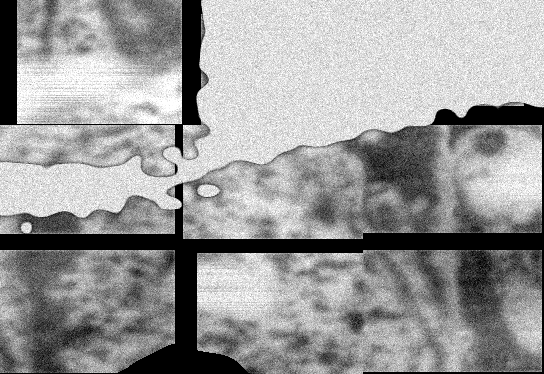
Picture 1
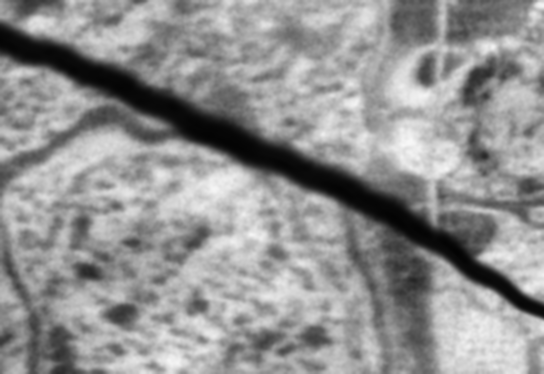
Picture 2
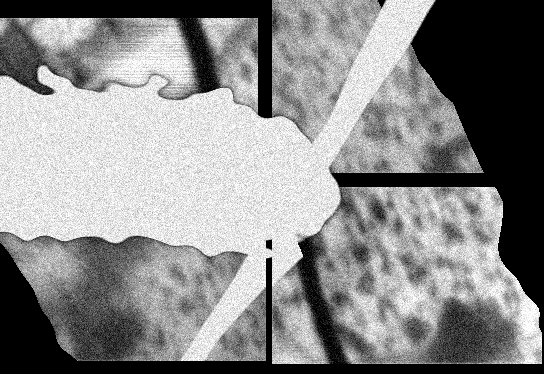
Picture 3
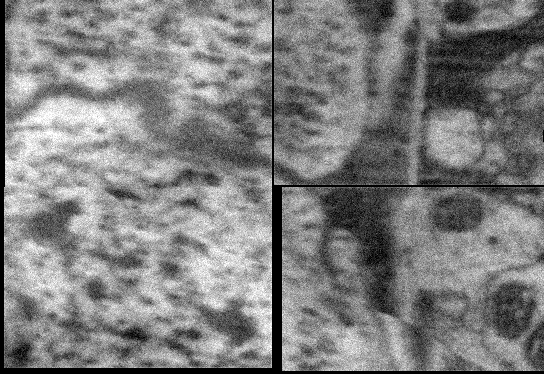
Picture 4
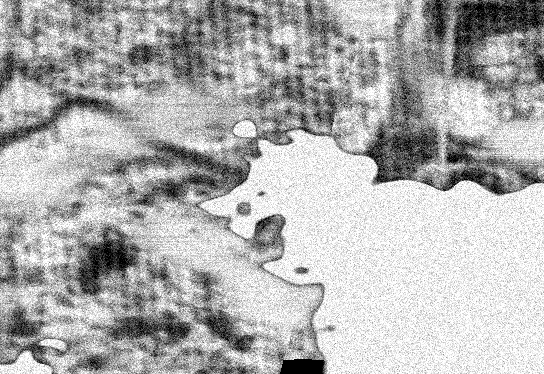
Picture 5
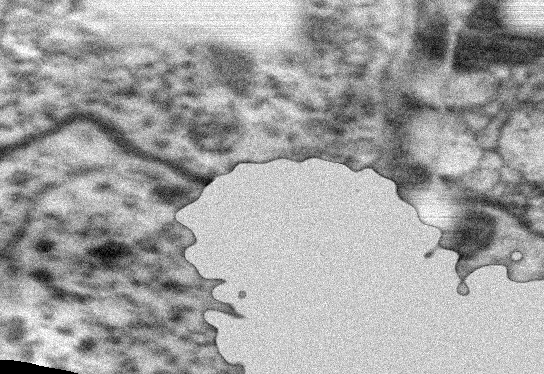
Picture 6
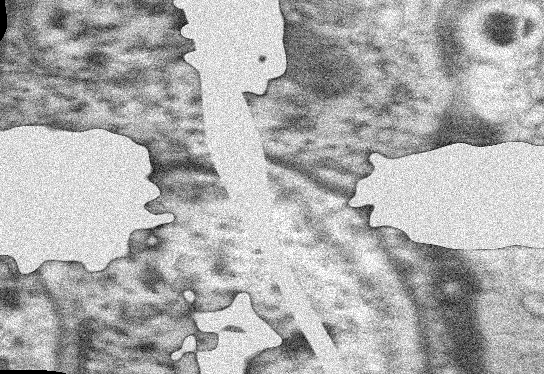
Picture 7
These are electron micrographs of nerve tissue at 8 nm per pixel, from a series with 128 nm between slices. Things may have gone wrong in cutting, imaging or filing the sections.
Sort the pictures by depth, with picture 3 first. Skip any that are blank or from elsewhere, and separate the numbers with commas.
3, 1, 4, 5, 6, 2, 7

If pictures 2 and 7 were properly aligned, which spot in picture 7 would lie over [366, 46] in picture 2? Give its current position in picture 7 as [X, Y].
[447, 4]

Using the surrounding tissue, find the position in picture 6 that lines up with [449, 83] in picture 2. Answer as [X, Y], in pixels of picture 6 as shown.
[458, 88]

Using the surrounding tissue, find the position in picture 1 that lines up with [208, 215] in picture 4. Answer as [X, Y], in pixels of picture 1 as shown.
[248, 197]

